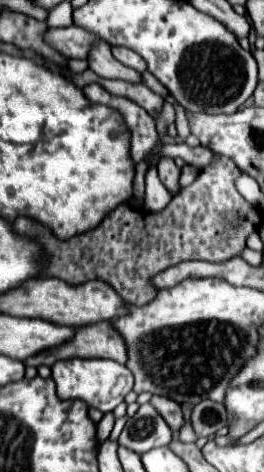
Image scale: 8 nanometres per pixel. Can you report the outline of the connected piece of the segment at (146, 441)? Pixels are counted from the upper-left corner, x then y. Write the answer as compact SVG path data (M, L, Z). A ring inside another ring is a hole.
M143 404L137 414L127 420L119 436L119 444L137 454L145 454L151 448L169 444L171 436L171 428L161 414L151 404Z

